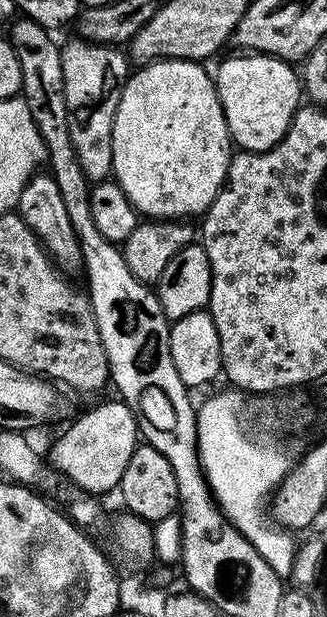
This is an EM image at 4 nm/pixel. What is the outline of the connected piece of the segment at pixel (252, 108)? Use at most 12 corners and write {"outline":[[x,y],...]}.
{"outline":[[229,56],[217,97],[238,149],[266,152],[293,125],[292,63]]}

